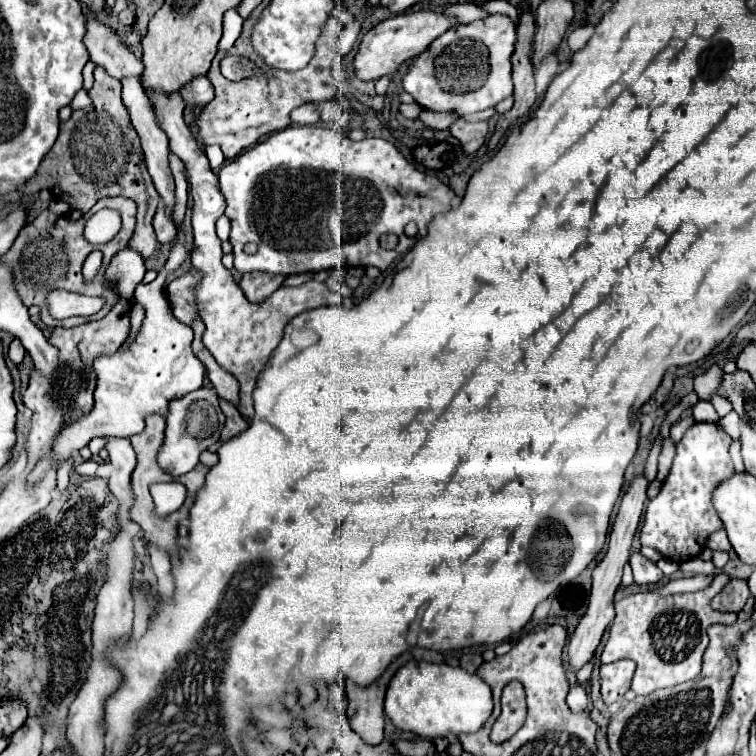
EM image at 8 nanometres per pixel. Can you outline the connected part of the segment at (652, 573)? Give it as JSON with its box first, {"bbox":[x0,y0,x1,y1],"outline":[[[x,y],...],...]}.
{"bbox":[629,552,665,586],"outline":[[[633,552],[631,558],[629,558],[629,564],[633,568],[633,576],[635,576],[635,582],[639,586],[649,586],[649,584],[657,584],[665,578],[665,574],[651,562],[647,560],[645,556]]]}

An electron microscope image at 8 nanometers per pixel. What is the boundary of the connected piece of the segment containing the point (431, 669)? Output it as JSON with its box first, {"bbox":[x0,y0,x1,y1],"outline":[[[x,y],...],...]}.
{"bbox":[385,662,493,740],"outline":[[[429,662],[405,664],[391,678],[389,688],[387,688],[387,696],[385,696],[385,716],[391,720],[391,724],[397,730],[413,732],[419,738],[427,738],[427,740],[477,732],[487,722],[491,712],[493,712],[491,688],[477,674],[469,674],[463,668],[453,668],[447,664],[429,664]]]}

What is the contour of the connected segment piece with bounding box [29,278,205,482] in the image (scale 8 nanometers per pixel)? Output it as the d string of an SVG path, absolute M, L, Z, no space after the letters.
M157 278L151 284L139 284L135 288L135 302L145 308L145 320L135 342L127 350L117 350L113 356L101 356L95 360L97 390L93 412L59 432L55 442L55 456L37 464L29 476L31 482L43 478L47 468L53 464L61 464L69 456L75 456L77 450L87 446L95 436L131 438L133 434L139 434L145 428L145 416L155 412L165 416L173 398L201 388L205 368L191 350L193 330L187 324L179 324L179 320L171 316L163 280L165 278Z

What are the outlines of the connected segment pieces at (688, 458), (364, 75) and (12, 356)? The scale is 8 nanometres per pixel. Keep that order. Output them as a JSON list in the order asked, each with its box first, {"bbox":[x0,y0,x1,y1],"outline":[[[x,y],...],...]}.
[{"bbox":[639,422,735,564],"outline":[[[697,422],[685,432],[677,444],[677,454],[661,492],[647,502],[645,522],[639,534],[641,546],[655,548],[663,558],[677,564],[697,558],[707,548],[707,538],[723,528],[723,522],[711,504],[711,496],[723,480],[735,474],[729,456],[731,442],[731,436],[719,424]]]},{"bbox":[353,10,457,82],"outline":[[[417,10],[417,12],[387,18],[387,20],[379,22],[377,26],[373,26],[363,36],[363,40],[357,48],[357,54],[353,58],[353,72],[363,82],[375,82],[381,76],[391,76],[397,72],[397,68],[405,60],[419,56],[435,38],[439,38],[443,32],[447,32],[449,28],[455,28],[455,26],[457,26],[457,22],[453,18],[447,18],[445,14],[433,12],[433,10]]]},{"bbox":[9,338,25,366],"outline":[[[15,338],[15,340],[11,342],[11,346],[9,346],[9,360],[11,360],[15,366],[19,366],[21,360],[23,360],[23,356],[25,356],[25,348],[23,348],[23,344]]]}]

